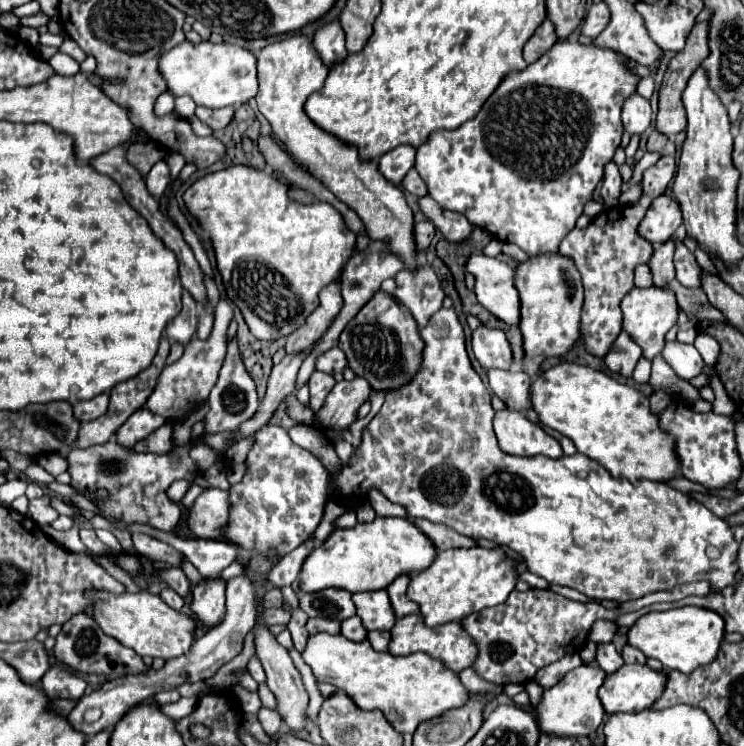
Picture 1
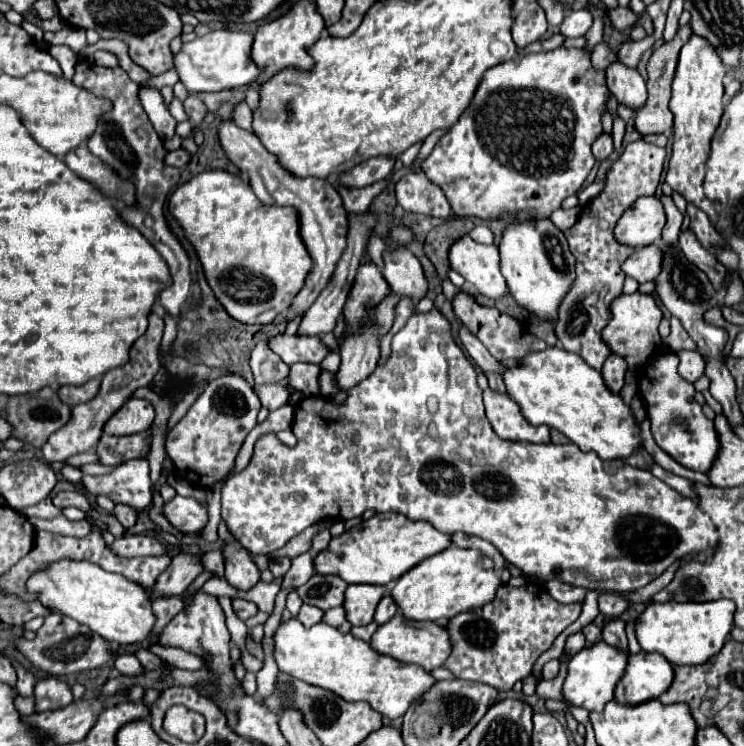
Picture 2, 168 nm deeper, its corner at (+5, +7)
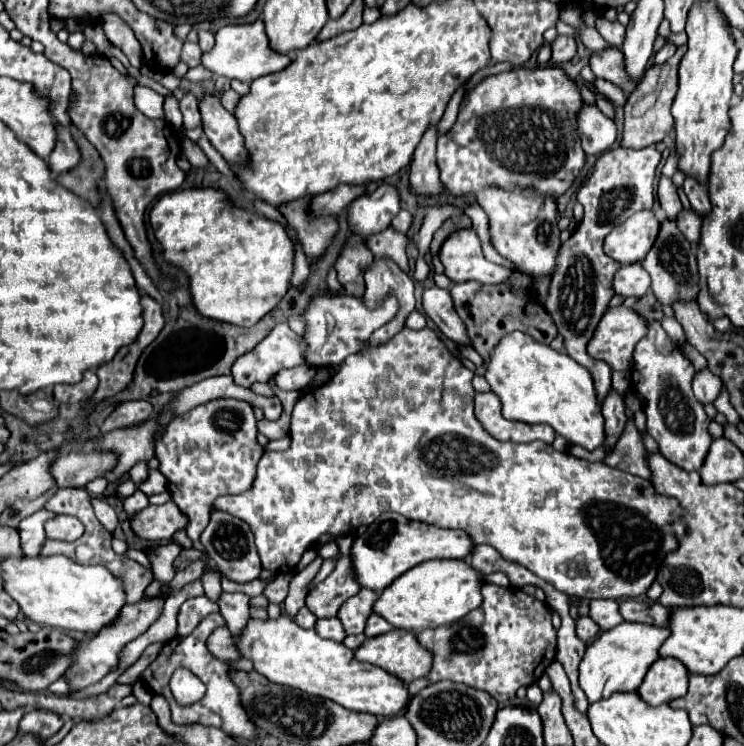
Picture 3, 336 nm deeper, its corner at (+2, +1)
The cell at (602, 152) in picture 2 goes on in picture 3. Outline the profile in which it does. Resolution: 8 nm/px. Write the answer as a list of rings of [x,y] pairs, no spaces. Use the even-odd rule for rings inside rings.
[[[587,105],[579,113],[577,133],[583,143],[583,151],[587,155],[601,155],[609,149],[617,139],[615,123],[605,117],[595,105]]]

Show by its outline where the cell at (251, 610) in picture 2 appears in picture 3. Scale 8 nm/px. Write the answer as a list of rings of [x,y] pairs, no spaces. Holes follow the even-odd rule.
[[[223,593],[219,599],[221,615],[227,621],[227,627],[233,637],[241,637],[245,625],[249,623],[249,597],[243,593]]]

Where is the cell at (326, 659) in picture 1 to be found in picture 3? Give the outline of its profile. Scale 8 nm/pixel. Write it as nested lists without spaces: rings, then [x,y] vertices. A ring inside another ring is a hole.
[[[287,615],[269,621],[251,619],[237,641],[237,647],[243,657],[253,661],[255,671],[269,677],[269,681],[331,699],[353,711],[373,713],[377,717],[397,717],[411,697],[407,685],[399,677],[391,677],[377,665],[357,661],[353,649],[319,637],[315,629],[301,629]]]

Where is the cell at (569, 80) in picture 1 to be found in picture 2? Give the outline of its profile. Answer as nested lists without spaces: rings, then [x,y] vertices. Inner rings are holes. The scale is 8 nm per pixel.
[[[558,47],[554,51],[528,53],[524,57],[514,57],[510,61],[500,63],[498,67],[492,67],[490,71],[486,71],[486,75],[482,77],[482,83],[478,85],[478,91],[474,93],[474,99],[472,99],[470,107],[462,113],[462,119],[458,123],[454,123],[454,127],[448,129],[446,135],[440,137],[440,141],[436,143],[430,157],[422,163],[422,171],[430,177],[432,183],[438,183],[442,187],[442,191],[446,193],[446,199],[448,199],[448,203],[450,203],[450,207],[456,215],[466,215],[466,217],[474,215],[474,217],[480,217],[480,219],[494,219],[502,211],[508,211],[508,213],[528,211],[534,219],[536,217],[546,219],[546,217],[550,217],[552,211],[560,209],[562,201],[568,195],[576,195],[576,191],[582,187],[584,179],[588,177],[590,169],[594,167],[594,155],[590,151],[590,145],[602,133],[600,115],[606,111],[606,99],[608,99],[608,87],[606,87],[604,71],[596,71],[590,65],[590,55],[584,49]]]

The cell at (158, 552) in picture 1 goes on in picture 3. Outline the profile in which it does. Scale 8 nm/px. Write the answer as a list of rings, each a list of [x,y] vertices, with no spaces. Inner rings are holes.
[[[135,491],[131,497],[127,497],[127,499],[123,501],[123,509],[125,509],[127,519],[133,519],[133,513],[137,513],[137,511],[145,509],[147,505],[149,505],[147,495],[145,495],[145,493],[141,493],[141,491]]]

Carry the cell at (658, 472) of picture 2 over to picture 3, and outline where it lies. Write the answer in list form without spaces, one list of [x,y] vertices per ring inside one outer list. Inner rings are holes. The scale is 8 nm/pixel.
[[[633,417],[627,419],[627,425],[615,445],[615,451],[605,459],[607,465],[613,465],[621,471],[639,475],[643,479],[649,479],[649,465],[645,465],[645,447],[641,443],[641,435],[635,427]]]

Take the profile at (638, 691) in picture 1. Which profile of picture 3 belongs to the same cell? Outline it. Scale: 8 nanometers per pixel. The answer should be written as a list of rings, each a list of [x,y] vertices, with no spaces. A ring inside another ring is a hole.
[[[659,659],[653,663],[639,685],[639,697],[649,705],[663,705],[687,693],[689,671],[677,659]]]

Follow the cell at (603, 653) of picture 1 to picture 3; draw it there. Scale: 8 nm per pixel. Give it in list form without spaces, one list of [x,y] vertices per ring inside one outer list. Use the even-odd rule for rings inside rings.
[[[581,617],[577,619],[577,637],[583,639],[585,643],[591,643],[599,635],[599,627],[591,617]]]

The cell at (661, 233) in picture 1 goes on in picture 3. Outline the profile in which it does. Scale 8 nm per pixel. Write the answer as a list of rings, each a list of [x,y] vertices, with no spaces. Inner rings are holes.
[[[653,211],[635,213],[605,237],[605,253],[623,265],[643,261],[657,241],[657,229],[661,229],[661,221]]]

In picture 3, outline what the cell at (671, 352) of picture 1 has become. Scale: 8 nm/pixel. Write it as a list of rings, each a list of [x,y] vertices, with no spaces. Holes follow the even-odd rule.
[[[707,367],[701,371],[695,371],[693,377],[693,393],[701,403],[713,403],[713,399],[719,395],[723,381],[715,377]]]

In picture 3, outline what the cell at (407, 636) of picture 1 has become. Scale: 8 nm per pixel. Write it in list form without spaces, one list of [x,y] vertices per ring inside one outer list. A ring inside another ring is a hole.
[[[393,629],[389,633],[367,639],[357,651],[357,661],[379,665],[387,673],[401,677],[405,683],[421,679],[429,673],[433,659],[413,631]]]

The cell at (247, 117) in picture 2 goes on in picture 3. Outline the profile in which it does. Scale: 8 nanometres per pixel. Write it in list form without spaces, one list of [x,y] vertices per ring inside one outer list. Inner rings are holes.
[[[227,89],[227,91],[223,93],[223,97],[221,97],[221,103],[225,105],[225,109],[227,109],[229,113],[235,113],[239,99],[241,99],[241,95],[239,95],[239,93],[235,93],[233,89]]]

